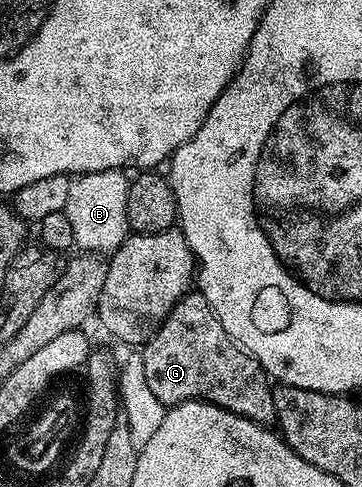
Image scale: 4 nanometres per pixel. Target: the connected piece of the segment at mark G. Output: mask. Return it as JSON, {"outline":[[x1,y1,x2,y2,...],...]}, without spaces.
{"outline":[[183,295,147,340,141,354,149,389,153,389,153,397,164,405,201,399,254,423,271,425,276,422,272,380,262,365,221,325,203,295]]}

